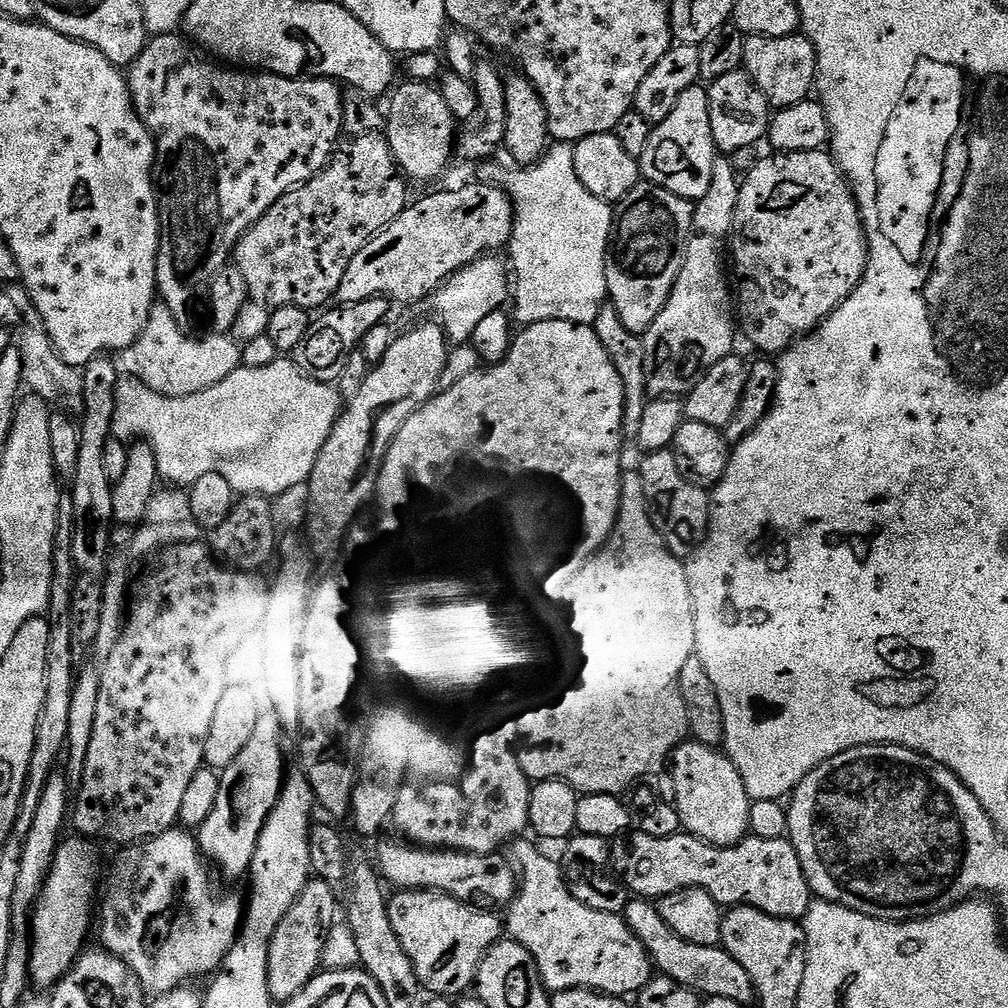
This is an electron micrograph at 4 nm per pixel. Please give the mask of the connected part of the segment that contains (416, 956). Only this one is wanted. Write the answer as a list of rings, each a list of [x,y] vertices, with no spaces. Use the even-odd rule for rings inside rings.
[[[409,888],[407,890],[400,890],[395,893],[397,896],[394,895],[389,899],[388,902],[388,917],[390,918],[390,922],[394,926],[394,932],[398,934],[400,941],[402,942],[404,949],[406,950],[406,954],[410,954],[411,961],[414,962],[414,970],[418,974],[420,978],[421,985],[425,989],[428,988],[432,991],[432,994],[435,994],[437,997],[440,998],[456,998],[459,997],[461,994],[459,992],[464,992],[473,987],[476,982],[476,971],[480,969],[480,963],[482,962],[482,958],[489,952],[489,950],[494,947],[500,939],[502,939],[502,920],[495,916],[492,912],[483,912],[480,909],[480,906],[476,904],[467,904],[464,900],[459,900],[458,898],[452,896],[450,893],[446,892],[436,892],[433,888]]]

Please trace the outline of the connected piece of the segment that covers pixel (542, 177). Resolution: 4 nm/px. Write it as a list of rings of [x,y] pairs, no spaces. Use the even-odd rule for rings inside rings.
[[[568,142],[553,143],[539,160],[508,176],[506,191],[512,199],[514,215],[512,238],[506,245],[506,252],[512,255],[510,268],[514,273],[514,304],[516,300],[514,320],[520,326],[547,320],[595,325],[598,310],[602,310],[608,300],[604,275],[608,242],[614,227],[614,208],[602,198],[594,198],[594,194],[582,186],[578,170],[574,170],[572,149],[573,145]]]

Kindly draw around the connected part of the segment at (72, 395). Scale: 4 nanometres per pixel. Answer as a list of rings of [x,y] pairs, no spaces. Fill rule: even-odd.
[[[9,283],[4,290],[7,297],[14,305],[15,315],[23,321],[20,323],[14,334],[16,344],[16,355],[20,360],[20,373],[23,385],[35,396],[41,397],[49,405],[63,408],[67,413],[81,413],[84,408],[84,399],[82,398],[82,374],[79,369],[70,366],[64,362],[57,351],[54,350],[53,343],[50,342],[49,331],[46,330],[45,323],[42,322],[41,315],[37,308],[27,296],[23,283]]]

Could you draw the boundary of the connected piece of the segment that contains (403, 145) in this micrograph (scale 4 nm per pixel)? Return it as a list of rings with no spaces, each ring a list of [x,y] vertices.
[[[408,80],[402,84],[391,93],[392,101],[386,107],[388,141],[396,167],[409,181],[436,180],[443,174],[444,167],[454,160],[458,121],[435,83]]]

